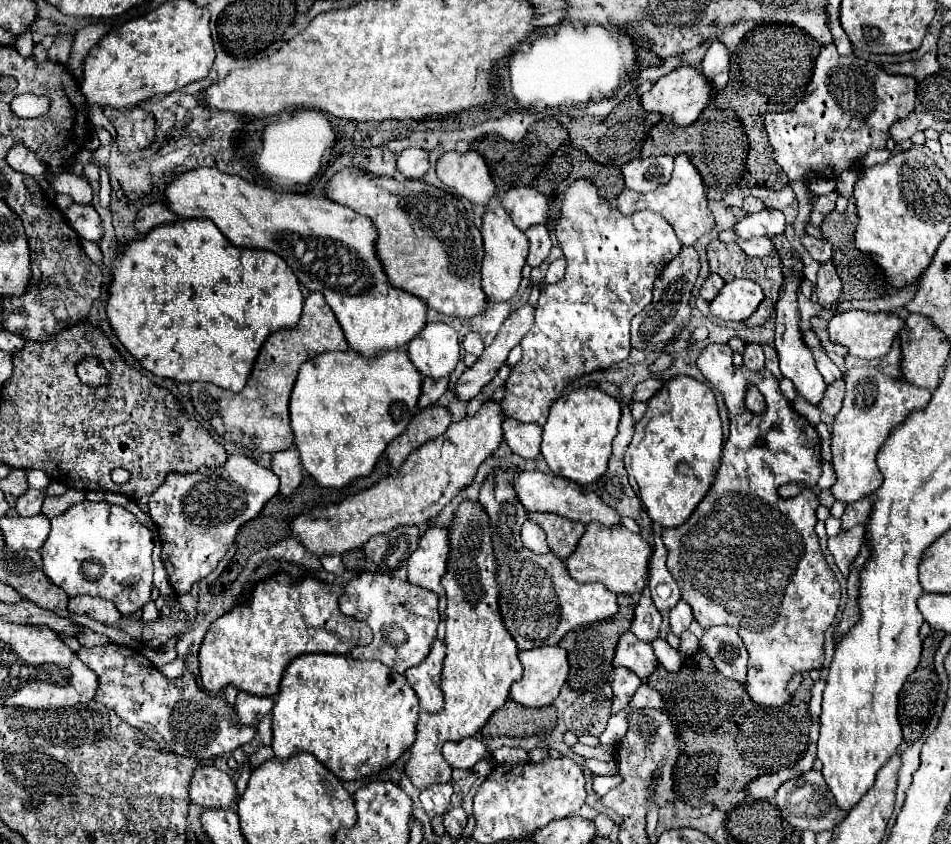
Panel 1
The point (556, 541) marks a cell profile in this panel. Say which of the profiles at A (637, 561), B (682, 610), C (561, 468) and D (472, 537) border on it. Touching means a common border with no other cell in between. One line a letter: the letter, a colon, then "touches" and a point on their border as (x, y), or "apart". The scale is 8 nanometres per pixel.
A: touches (576, 544)
B: apart
C: apart
D: apart

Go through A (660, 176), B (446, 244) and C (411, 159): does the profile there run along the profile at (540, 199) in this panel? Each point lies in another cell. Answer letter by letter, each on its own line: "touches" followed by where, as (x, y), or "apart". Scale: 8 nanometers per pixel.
A: apart
B: apart
C: apart

